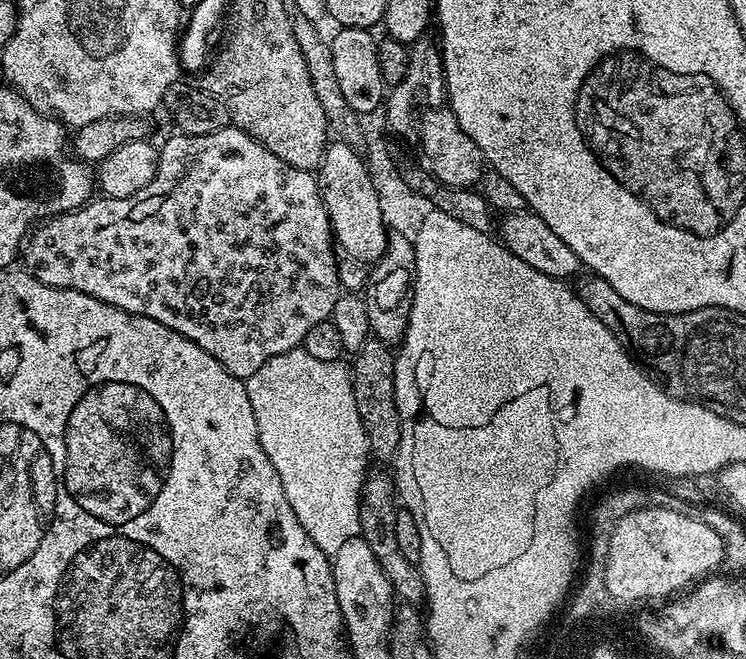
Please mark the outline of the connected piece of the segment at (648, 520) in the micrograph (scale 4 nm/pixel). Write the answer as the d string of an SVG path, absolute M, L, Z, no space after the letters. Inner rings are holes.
M665 507L638 509L621 518L613 530L606 587L616 602L672 598L715 573L724 564L725 553L725 540L705 523Z

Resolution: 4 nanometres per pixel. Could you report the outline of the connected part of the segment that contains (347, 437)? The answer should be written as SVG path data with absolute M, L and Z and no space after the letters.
M302 346L292 348L286 354L262 362L262 366L244 381L244 389L254 410L262 450L266 458L270 458L274 470L278 470L282 490L286 490L286 498L294 514L298 514L298 522L302 522L306 534L314 538L318 550L334 554L345 542L350 542L350 538L360 535L360 491L370 468L368 439L358 406L354 406L349 365L340 360L321 362L306 354Z

